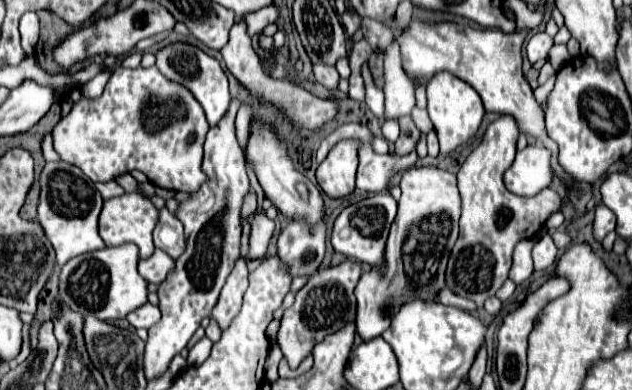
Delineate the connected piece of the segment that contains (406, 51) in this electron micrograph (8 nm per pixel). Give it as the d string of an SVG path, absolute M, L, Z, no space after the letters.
M391 16L387 20L387 26L391 28L393 32L393 42L399 44L399 50L401 50L401 58L403 58L403 70L405 74L417 84L417 86L425 86L433 74L439 74L439 72L451 72L455 74L457 78L461 78L463 82L471 84L483 104L485 104L485 110L487 112L497 112L497 114L513 114L517 118L517 124L519 124L519 130L525 132L525 134L531 134L535 136L537 140L543 142L545 148L549 148L553 152L553 172L555 176L561 176L565 178L567 182L571 182L571 176L567 176L563 172L563 168L557 164L557 146L553 140L549 140L549 136L545 134L545 126L543 126L543 110L541 106L535 102L533 98L533 90L531 86L525 82L523 78L523 72L521 72L521 46L529 34L531 28L525 28L517 34L503 34L501 30L495 30L495 28L473 28L473 26L465 26L465 24L457 24L457 22L419 22L419 20L411 20L403 30L399 30L395 26L395 16Z

